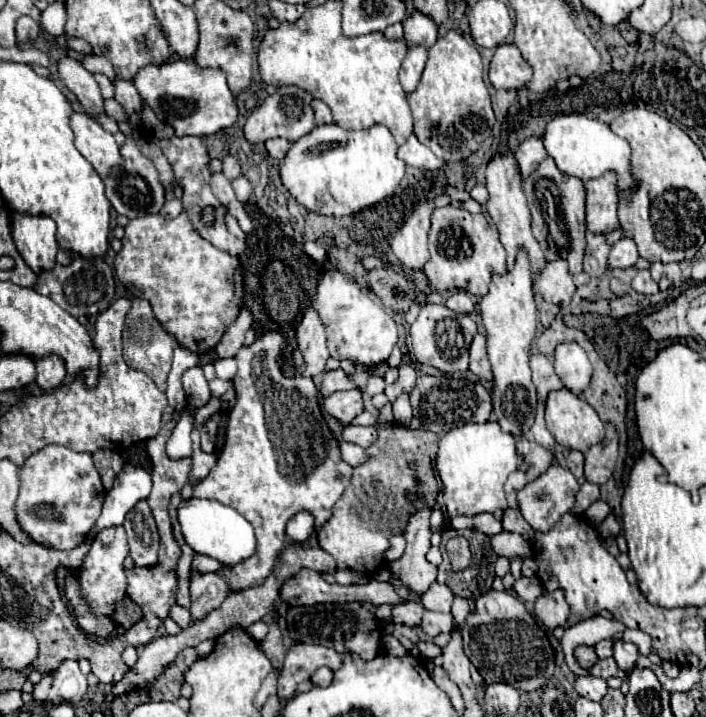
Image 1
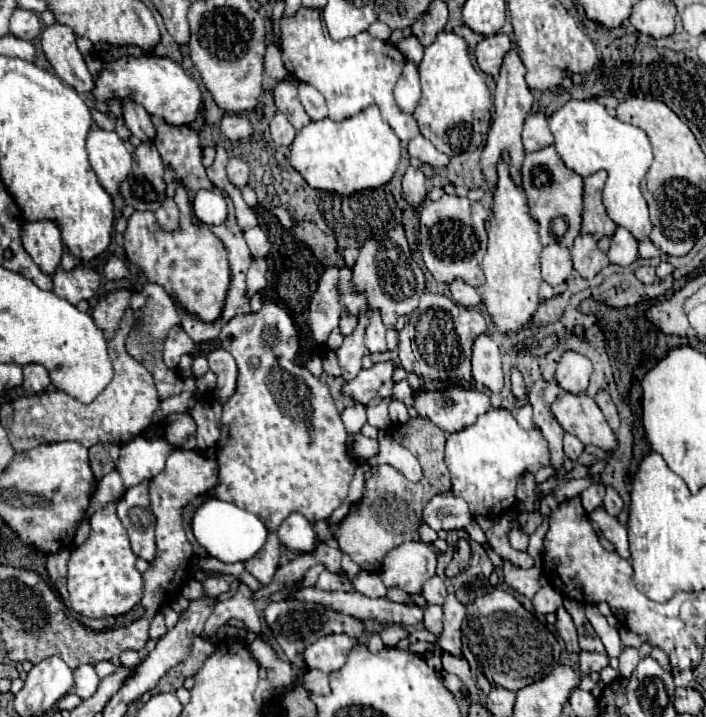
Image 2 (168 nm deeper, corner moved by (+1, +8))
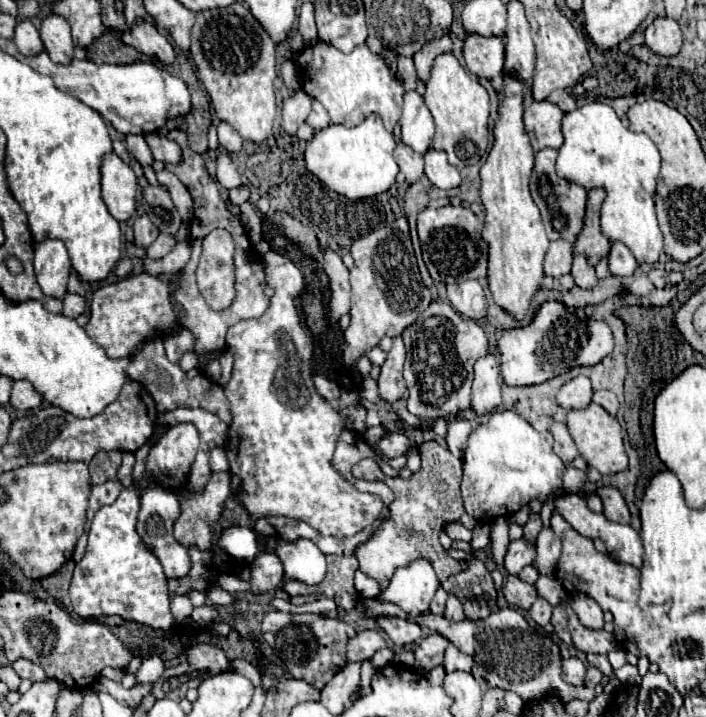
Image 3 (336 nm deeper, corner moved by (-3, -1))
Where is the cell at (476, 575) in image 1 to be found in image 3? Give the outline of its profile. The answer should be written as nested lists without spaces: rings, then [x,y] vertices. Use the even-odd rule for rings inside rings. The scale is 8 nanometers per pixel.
[[[476,557],[468,559],[468,569],[454,575],[444,583],[446,591],[460,597],[464,603],[466,619],[478,621],[486,619],[492,611],[496,611],[496,589],[492,577],[484,563]]]

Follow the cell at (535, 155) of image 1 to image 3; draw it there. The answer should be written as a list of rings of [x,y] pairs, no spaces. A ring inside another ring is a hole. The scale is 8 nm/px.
[[[532,101],[524,111],[524,123],[526,133],[530,137],[532,149],[540,151],[544,147],[558,149],[562,145],[562,131],[560,121],[564,113],[562,109],[552,101]]]

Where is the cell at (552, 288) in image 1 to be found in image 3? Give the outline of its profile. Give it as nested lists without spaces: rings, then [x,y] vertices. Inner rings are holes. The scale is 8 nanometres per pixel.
[[[566,239],[550,241],[550,247],[548,247],[546,259],[544,259],[544,273],[550,277],[562,277],[562,275],[570,273],[572,257],[574,257],[572,245]]]

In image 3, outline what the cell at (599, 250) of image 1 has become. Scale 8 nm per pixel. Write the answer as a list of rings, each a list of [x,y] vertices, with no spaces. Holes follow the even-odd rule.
[[[576,255],[574,263],[572,263],[572,277],[576,281],[578,287],[582,289],[592,289],[598,285],[598,277],[594,273],[594,267],[588,265],[584,255]]]

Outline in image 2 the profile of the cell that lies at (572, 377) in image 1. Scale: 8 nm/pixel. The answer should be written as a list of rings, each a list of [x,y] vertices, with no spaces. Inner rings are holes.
[[[566,350],[556,368],[556,380],[560,388],[572,394],[580,394],[588,388],[588,378],[592,374],[592,362],[580,352]]]

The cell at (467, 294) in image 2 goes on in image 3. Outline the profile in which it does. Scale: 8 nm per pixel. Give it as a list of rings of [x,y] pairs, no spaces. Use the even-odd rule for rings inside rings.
[[[464,281],[464,283],[452,283],[446,285],[446,295],[450,305],[464,317],[468,319],[484,319],[488,301],[486,293],[480,281]]]

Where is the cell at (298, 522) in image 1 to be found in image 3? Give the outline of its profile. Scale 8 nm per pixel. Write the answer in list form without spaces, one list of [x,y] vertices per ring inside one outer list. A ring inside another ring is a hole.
[[[298,539],[296,543],[280,545],[276,555],[284,563],[288,579],[296,579],[308,585],[322,583],[326,575],[326,555],[308,539]]]

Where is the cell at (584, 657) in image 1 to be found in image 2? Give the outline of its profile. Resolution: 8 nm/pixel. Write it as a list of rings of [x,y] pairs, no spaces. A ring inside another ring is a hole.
[[[560,608],[560,610],[556,612],[556,616],[558,616],[556,628],[558,628],[558,634],[562,636],[562,640],[564,640],[564,644],[566,644],[566,650],[578,654],[578,652],[580,652],[580,646],[578,646],[578,632],[576,632],[576,626],[574,626],[570,614],[568,614],[564,608]]]

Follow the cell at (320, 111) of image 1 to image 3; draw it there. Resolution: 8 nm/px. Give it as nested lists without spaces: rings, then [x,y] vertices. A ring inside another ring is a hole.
[[[316,99],[312,101],[312,111],[310,111],[310,115],[308,115],[306,123],[308,123],[308,125],[312,125],[316,131],[320,131],[320,129],[324,129],[324,127],[328,127],[328,125],[330,125],[328,111],[324,109],[324,105],[322,105],[320,101],[316,101]]]

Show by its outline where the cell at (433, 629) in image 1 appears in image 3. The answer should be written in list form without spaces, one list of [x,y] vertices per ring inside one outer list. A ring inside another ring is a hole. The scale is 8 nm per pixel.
[[[438,633],[422,639],[418,645],[414,645],[414,655],[416,655],[414,669],[418,673],[428,673],[430,669],[442,665],[446,645],[448,645],[448,639]]]

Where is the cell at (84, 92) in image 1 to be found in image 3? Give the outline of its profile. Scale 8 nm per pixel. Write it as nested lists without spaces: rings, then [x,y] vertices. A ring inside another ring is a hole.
[[[46,15],[40,25],[40,35],[44,41],[44,49],[50,53],[54,63],[70,63],[74,57],[74,41],[70,35],[70,27],[66,19],[60,15]]]

